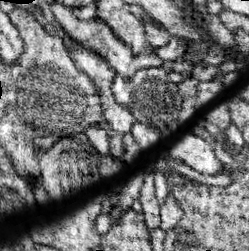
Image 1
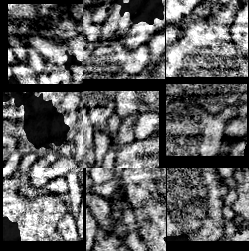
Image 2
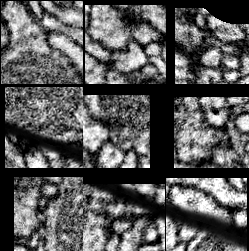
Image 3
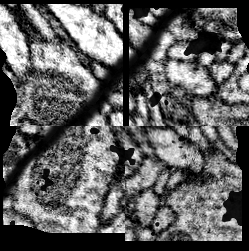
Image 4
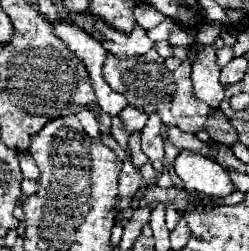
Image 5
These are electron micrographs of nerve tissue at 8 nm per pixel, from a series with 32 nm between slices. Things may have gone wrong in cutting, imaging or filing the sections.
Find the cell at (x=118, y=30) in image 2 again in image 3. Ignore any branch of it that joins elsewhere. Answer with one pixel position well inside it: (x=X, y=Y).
(x=108, y=28)

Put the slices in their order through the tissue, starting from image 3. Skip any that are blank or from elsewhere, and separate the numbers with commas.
3, 5, 1, 2, 4

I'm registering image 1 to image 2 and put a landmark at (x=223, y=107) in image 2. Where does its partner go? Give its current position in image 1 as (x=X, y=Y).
(x=38, y=137)

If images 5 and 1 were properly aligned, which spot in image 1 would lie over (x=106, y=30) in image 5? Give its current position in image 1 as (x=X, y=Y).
(x=113, y=46)

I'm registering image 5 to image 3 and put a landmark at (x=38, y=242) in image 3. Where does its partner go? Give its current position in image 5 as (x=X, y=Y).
(x=15, y=243)

